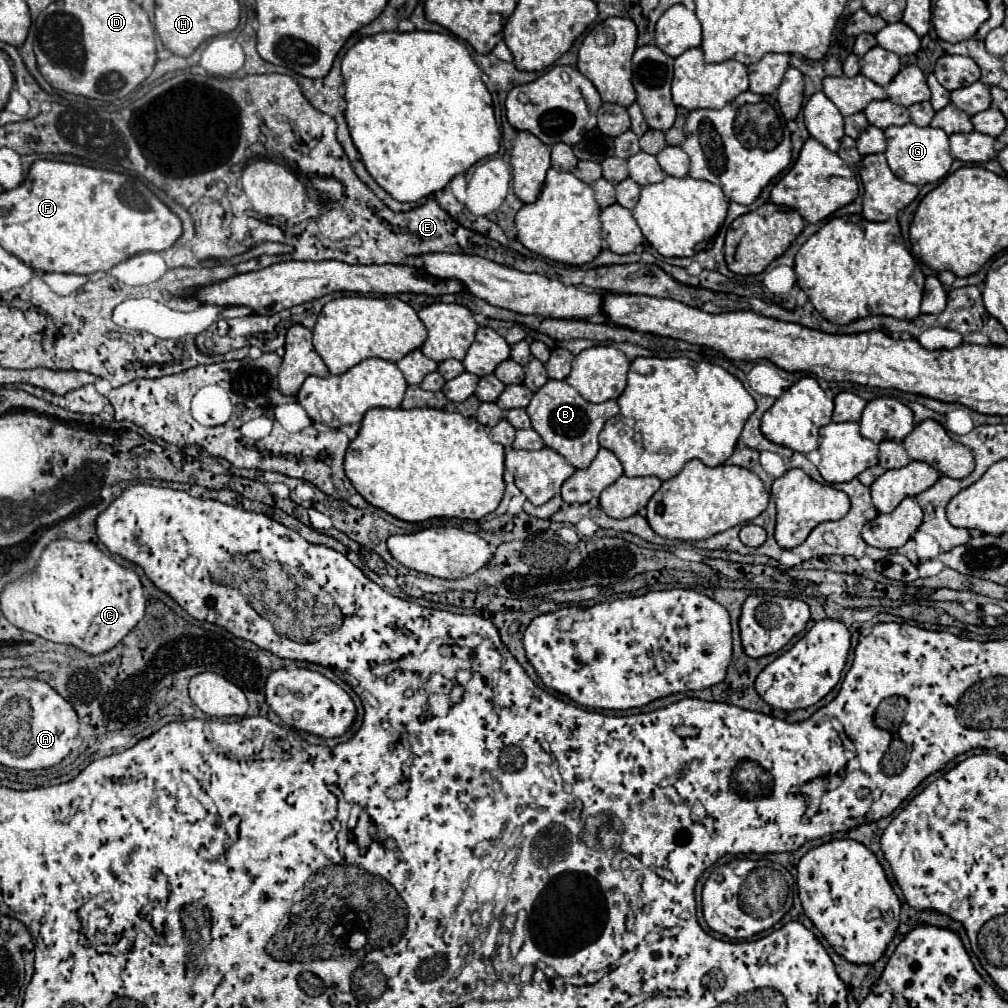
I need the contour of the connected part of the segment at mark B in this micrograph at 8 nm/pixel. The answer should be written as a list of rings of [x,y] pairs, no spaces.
[[[550,379],[546,385],[542,385],[530,405],[526,407],[526,413],[532,419],[532,429],[544,439],[546,447],[560,453],[572,467],[586,469],[600,445],[598,445],[598,433],[602,431],[604,423],[618,413],[616,401],[604,401],[604,403],[588,403],[574,387],[570,387],[566,381],[554,381]]]

